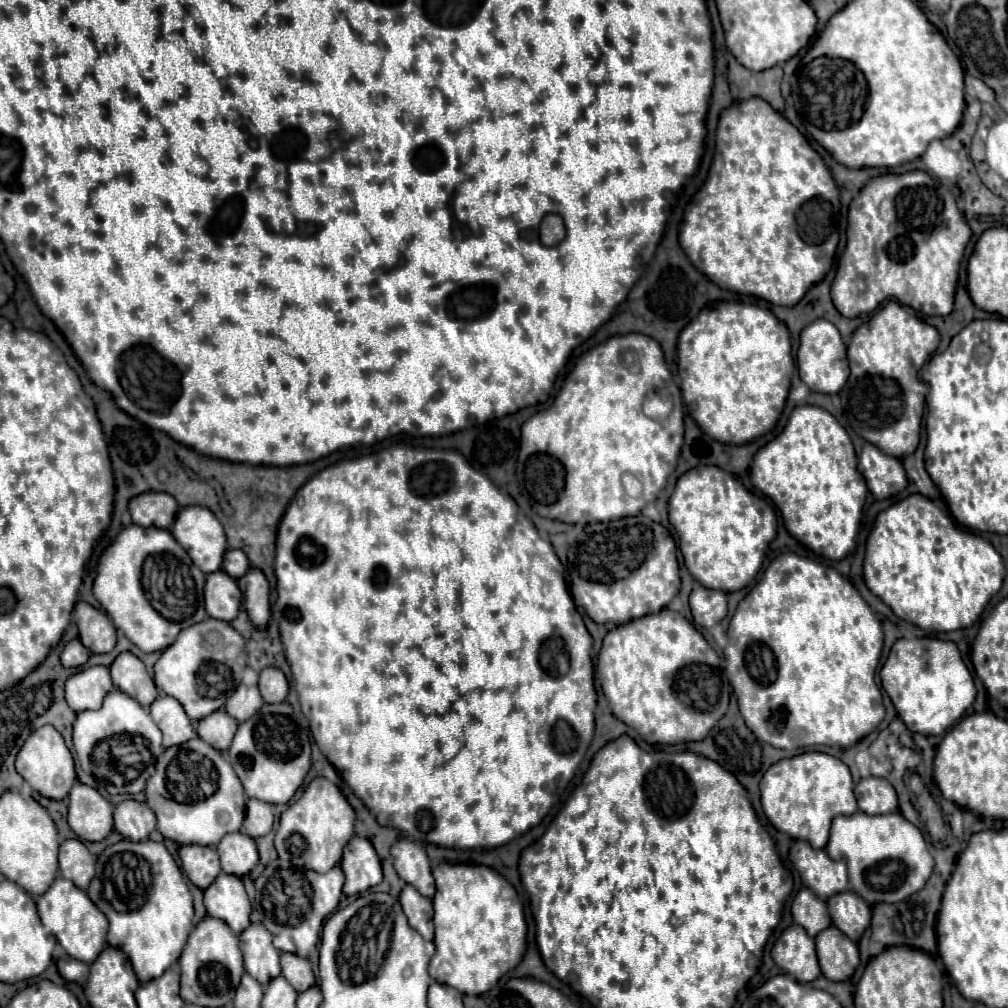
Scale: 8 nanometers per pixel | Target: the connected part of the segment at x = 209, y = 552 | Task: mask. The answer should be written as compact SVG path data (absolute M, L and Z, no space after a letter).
M193 505L181 509L171 533L205 575L221 569L223 555L227 551L227 539L223 525L207 507Z

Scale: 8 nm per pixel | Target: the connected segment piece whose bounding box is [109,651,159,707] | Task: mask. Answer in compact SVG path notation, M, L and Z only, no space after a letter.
M129 651L121 653L109 669L111 669L113 685L119 691L127 693L137 703L141 703L143 707L149 707L153 703L153 699L157 699L159 693L157 693L157 687L155 687L151 675L147 673L141 659L137 659L133 653L129 653Z

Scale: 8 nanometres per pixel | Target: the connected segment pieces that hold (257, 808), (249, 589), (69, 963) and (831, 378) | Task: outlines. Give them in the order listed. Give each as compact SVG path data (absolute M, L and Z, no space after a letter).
M249 799L247 801L247 815L245 815L245 823L241 827L241 833L257 839L263 837L271 831L273 827L273 807L265 801L259 799Z
M249 569L245 577L237 581L241 589L241 605L245 607L251 623L259 629L267 629L269 625L269 583L259 569Z
M73 957L59 959L57 969L59 969L59 975L65 981L73 981L73 983L79 983L79 985L85 985L85 981L89 977L89 965L81 963L81 961L73 959Z
M817 319L809 327L801 331L801 343L797 351L797 367L799 367L799 377L801 381L817 393L839 393L841 387L845 385L849 377L849 363L845 355L845 343L839 335L839 329L827 321L827 319Z

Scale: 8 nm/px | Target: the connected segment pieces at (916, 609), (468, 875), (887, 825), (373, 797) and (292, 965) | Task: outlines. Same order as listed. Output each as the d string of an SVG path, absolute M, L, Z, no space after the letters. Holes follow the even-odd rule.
M911 495L881 511L867 539L865 583L891 611L927 631L971 627L989 599L1001 589L1005 567L995 547L979 535L959 529L931 499Z
M443 863L433 869L433 877L437 883L437 893L433 897L435 907L435 955L429 963L429 975L445 983L465 995L483 995L497 981L519 965L525 953L527 925L523 917L523 905L513 889L513 885L495 869L483 865L449 865Z
M857 811L849 817L835 817L825 851L831 859L845 861L851 891L861 895L869 905L899 903L911 897L925 885L933 871L933 857L927 851L921 831L897 811L887 815Z
M400 443L383 449L375 455L343 461L343 463L333 465L329 469L323 469L321 473L311 477L299 489L295 499L289 503L289 509L285 511L285 515L279 523L279 531L277 531L277 551L275 551L277 601L273 605L273 617L279 623L279 633L281 633L285 657L287 657L291 673L293 673L295 689L297 689L299 703L301 703L301 711L309 719L311 733L313 733L321 753L331 761L331 765L337 769L337 773L343 777L343 781L349 785L349 789L377 817L379 825L403 831L403 833L407 833L409 837L413 837L417 841L441 845L441 847L447 847L447 849L459 849L459 851L463 851L463 849L481 849L481 851L495 849L495 847L501 847L501 845L513 841L515 837L523 835L531 827L539 825L541 819L549 813L549 809L553 805L553 793L557 789L557 783L561 779L571 779L577 765L583 761L583 757L587 753L587 747L593 739L593 729L595 729L593 711L595 711L595 705L597 705L597 695L595 695L595 687L593 687L593 663L591 663L593 637L585 629L583 617L577 613L577 607L575 607L575 603L569 595L569 589L565 585L564 566L555 555L551 543L537 535L535 525L497 525L497 519L501 519L501 515L505 515L505 495L491 483L491 479L487 479L487 475L481 475L479 471L473 471L473 467L469 467L469 463L465 463L465 457L461 453L443 451L443 449L441 451L439 449L413 449L412 446ZM441 581L451 583L451 587L453 587L451 595L445 595L439 589Z
M281 953L281 975L293 985L297 993L307 991L315 985L315 975L311 963L293 953Z

